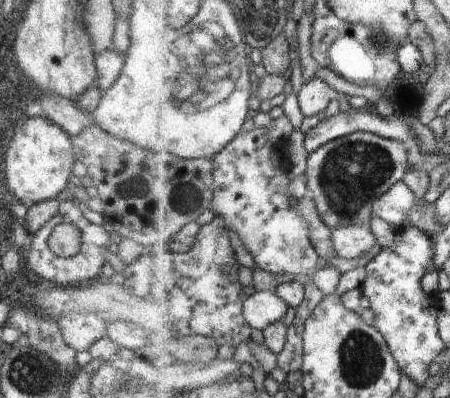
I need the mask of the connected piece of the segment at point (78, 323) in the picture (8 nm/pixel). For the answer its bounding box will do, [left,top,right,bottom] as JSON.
[57,312,107,351]

